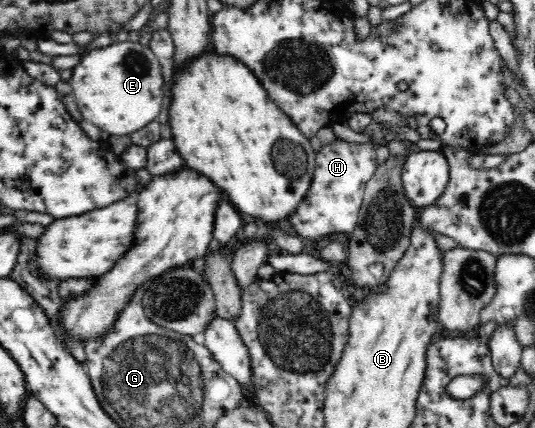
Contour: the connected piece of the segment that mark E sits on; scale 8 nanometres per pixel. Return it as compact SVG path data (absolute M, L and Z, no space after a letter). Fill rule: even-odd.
M122 41L91 50L72 69L69 83L83 118L110 135L136 132L162 112L162 69L150 47L140 42Z

